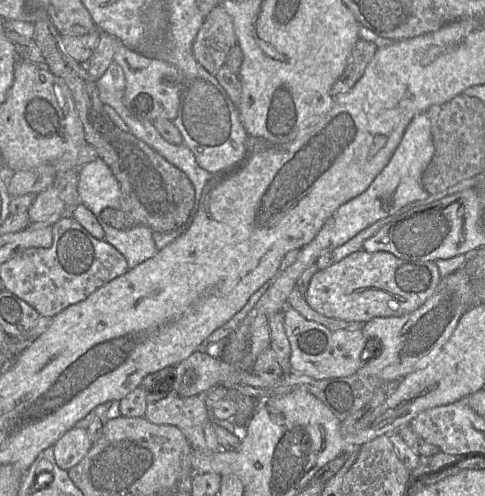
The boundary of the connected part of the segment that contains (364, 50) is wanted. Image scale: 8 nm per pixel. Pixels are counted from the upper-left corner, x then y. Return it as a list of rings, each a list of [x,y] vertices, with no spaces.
[[[363,39],[356,41],[346,68],[331,87],[333,97],[346,93],[353,88],[356,82],[362,77],[377,49],[378,47],[373,42]]]

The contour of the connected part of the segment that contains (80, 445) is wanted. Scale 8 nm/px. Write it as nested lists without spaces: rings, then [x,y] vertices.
[[[71,428],[53,445],[56,464],[68,472],[84,458],[91,446],[92,442],[86,429]]]

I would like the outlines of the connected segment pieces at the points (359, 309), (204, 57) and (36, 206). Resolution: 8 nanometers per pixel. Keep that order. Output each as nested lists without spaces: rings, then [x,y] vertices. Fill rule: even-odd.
[[[361,249],[316,271],[309,282],[305,299],[311,308],[326,317],[366,323],[375,317],[399,317],[415,311],[434,293],[442,278],[435,261],[405,260],[390,252],[370,253]]]
[[[217,5],[204,17],[193,42],[193,55],[209,73],[216,76],[236,43],[233,18],[221,5]]]
[[[54,185],[38,193],[28,210],[30,225],[53,226],[68,213]]]

